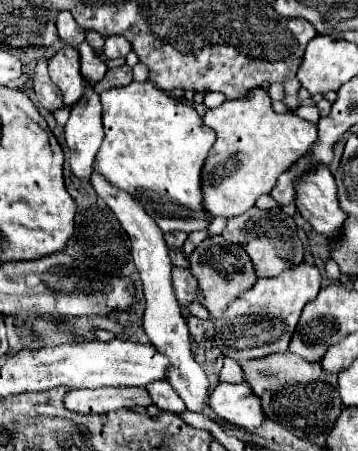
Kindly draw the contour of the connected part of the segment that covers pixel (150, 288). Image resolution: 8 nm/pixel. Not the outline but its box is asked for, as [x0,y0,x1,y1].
[91,171,213,417]

